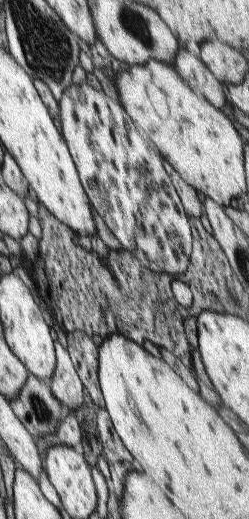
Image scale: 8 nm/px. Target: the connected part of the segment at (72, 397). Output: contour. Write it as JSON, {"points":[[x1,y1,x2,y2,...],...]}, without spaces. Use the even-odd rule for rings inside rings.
{"points":[[59,343,58,346,58,369,50,380,53,396,59,402,66,405,71,413,74,413,81,404,84,404,83,383,73,366,69,353]]}

